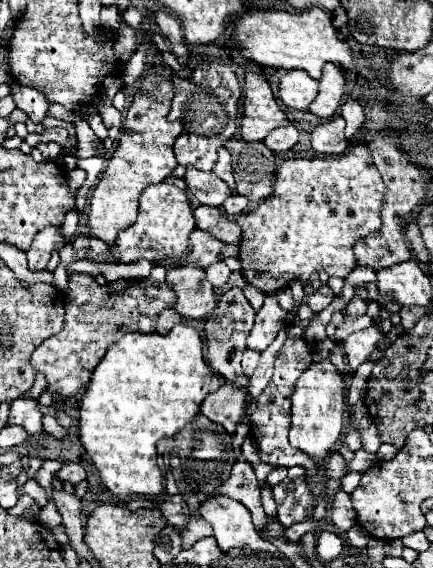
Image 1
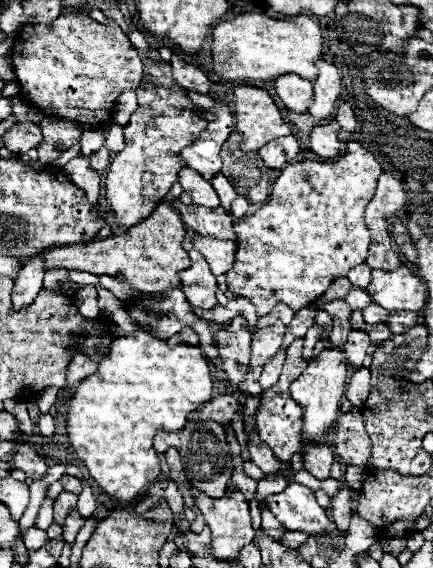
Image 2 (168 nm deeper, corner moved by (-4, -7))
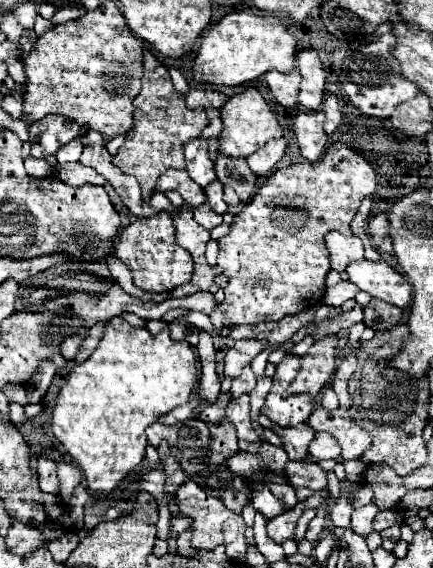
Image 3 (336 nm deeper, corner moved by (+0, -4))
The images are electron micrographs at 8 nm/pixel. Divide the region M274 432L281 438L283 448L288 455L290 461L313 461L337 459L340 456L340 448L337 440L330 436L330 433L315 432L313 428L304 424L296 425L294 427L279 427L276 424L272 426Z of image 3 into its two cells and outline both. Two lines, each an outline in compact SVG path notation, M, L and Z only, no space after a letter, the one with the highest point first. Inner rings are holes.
M305 423L285 428L273 424L272 427L274 432L281 438L283 448L290 461L311 461L309 445L312 445L316 434L313 428Z
M316 432L312 445L309 445L309 454L313 461L337 459L340 456L340 448L330 433Z

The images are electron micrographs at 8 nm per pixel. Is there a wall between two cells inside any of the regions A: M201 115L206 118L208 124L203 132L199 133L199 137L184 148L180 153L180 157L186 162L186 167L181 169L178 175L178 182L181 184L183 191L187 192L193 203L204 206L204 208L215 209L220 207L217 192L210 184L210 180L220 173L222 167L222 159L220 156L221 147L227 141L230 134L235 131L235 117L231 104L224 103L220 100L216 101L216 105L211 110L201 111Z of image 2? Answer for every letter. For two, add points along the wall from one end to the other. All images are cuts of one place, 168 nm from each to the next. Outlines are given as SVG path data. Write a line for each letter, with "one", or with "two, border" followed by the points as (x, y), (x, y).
A: two, border (186, 167), (191, 167), (209, 181)

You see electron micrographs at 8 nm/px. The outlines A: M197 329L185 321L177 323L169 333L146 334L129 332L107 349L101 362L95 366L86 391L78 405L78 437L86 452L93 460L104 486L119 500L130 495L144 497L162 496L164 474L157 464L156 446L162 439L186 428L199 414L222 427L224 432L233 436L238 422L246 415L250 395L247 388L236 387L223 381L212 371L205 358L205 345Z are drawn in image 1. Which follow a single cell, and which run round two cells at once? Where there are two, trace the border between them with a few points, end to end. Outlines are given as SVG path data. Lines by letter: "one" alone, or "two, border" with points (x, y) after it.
A: two, border (223, 381), (217, 390), (211, 392), (201, 402), (200, 412)

